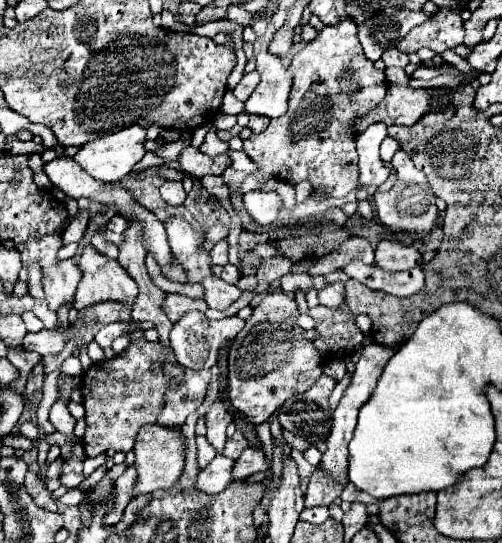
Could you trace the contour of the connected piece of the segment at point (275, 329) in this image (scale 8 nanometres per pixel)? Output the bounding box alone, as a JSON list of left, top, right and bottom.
[229,292,323,422]

